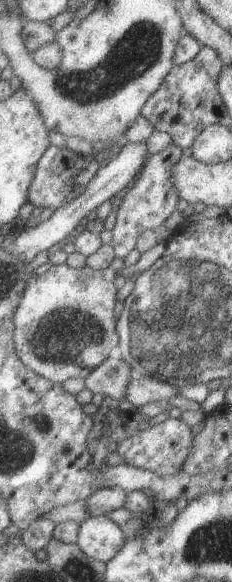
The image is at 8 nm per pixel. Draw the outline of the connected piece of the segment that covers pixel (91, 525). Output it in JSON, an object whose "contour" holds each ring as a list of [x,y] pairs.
{"contour":[[[99,515],[82,522],[77,543],[87,556],[108,563],[125,548],[126,540],[119,524],[107,515]]]}

